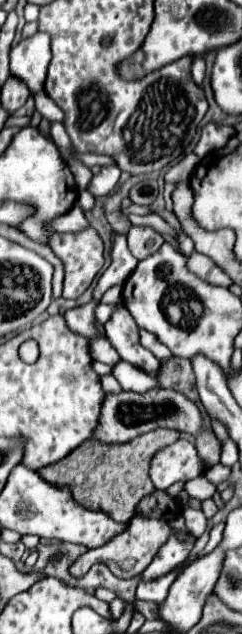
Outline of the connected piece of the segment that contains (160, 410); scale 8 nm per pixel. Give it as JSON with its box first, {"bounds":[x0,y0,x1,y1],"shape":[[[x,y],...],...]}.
{"bounds":[93,388,221,468],"shape":[[[155,388],[145,394],[121,390],[119,394],[109,394],[103,402],[101,410],[101,424],[99,430],[95,430],[93,438],[99,438],[103,442],[127,442],[143,432],[155,430],[155,428],[173,428],[179,432],[187,432],[197,438],[197,450],[199,456],[207,462],[207,468],[219,462],[221,454],[221,442],[213,432],[203,432],[203,412],[201,408],[189,400],[185,394],[177,390],[167,390],[167,388]]]}

